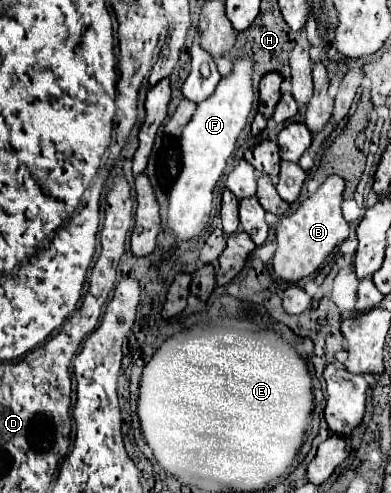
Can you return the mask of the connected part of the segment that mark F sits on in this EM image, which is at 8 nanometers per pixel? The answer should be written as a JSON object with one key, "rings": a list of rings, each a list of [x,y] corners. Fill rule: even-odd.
{"rings":[[[242,53],[236,57],[228,77],[220,79],[216,91],[198,105],[190,123],[184,127],[180,137],[182,149],[182,173],[176,179],[170,199],[168,199],[168,227],[178,235],[178,239],[190,239],[198,235],[206,223],[212,209],[212,191],[226,167],[228,157],[236,147],[236,139],[246,125],[252,107],[252,75],[254,57]]]}

